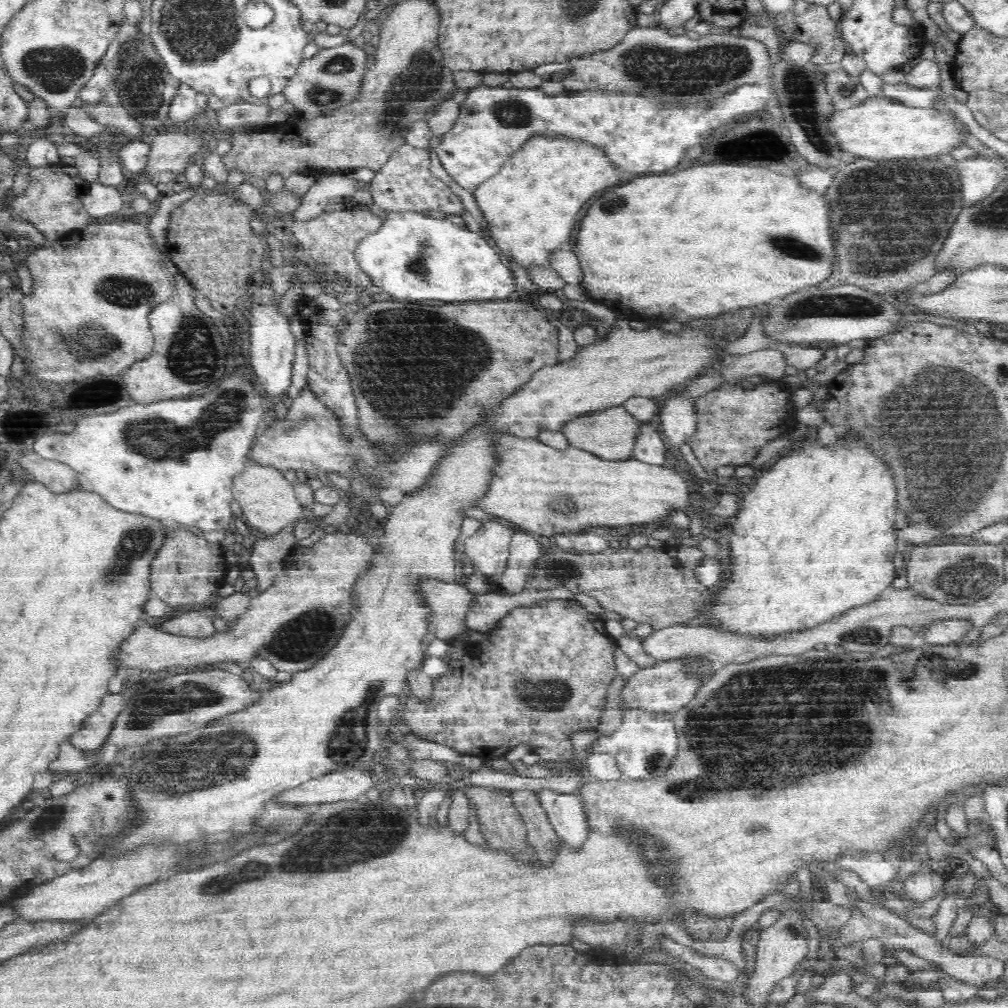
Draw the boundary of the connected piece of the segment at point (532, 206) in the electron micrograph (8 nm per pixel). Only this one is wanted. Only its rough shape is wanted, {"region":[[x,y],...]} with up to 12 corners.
{"region":[[531,138],[472,190],[488,238],[551,266],[618,184],[598,148]]}

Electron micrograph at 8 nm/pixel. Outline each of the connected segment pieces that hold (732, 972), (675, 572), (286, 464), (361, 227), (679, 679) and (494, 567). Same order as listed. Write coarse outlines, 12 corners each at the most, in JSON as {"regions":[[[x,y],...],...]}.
{"regions":[[[670,937],[660,944],[666,953],[701,970],[708,978],[732,984],[738,968],[722,956],[701,955]],[[553,545],[527,588],[593,596],[655,630],[700,616],[710,590],[677,549]],[[308,386],[250,452],[309,476],[374,468],[363,438],[338,434]],[[351,203],[285,224],[293,244],[349,285],[374,279],[355,252],[381,211]],[[706,653],[639,668],[620,692],[630,711],[672,715],[719,666]],[[489,520],[462,551],[489,580],[506,570],[512,534]]]}

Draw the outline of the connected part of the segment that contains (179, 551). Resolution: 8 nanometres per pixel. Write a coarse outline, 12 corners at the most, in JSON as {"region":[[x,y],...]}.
{"region":[[162,525],[150,594],[210,604],[228,568],[220,544]]}

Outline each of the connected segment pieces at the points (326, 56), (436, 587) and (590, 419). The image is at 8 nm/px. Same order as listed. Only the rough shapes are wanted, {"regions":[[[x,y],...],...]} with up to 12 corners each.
{"regions":[[[348,41],[294,68],[284,96],[304,120],[354,100],[366,53]],[[429,580],[432,637],[466,634],[477,595],[458,580]],[[620,404],[586,413],[562,432],[606,460],[632,457],[650,422]]]}

